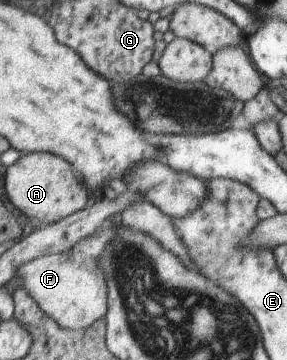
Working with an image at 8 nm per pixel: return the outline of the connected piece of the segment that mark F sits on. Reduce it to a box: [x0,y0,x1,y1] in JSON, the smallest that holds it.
[17,223,116,330]

